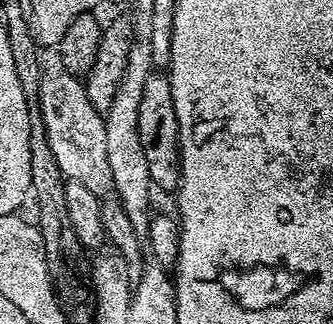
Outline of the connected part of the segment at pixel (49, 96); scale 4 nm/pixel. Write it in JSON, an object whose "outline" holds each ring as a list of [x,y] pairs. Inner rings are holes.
{"outline":[[[48,60],[46,72],[39,80],[39,102],[45,123],[49,147],[57,159],[67,181],[76,181],[89,187],[99,198],[110,197],[115,192],[113,170],[109,167],[109,151],[105,149],[105,117],[89,103],[87,86],[76,74],[68,73],[58,60]]]}

